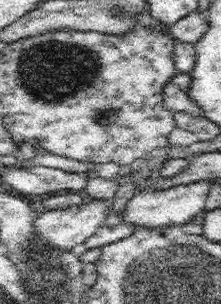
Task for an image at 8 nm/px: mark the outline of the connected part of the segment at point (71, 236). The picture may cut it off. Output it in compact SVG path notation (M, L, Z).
M90 198L79 206L49 210L35 218L37 233L53 247L71 250L93 236L108 215L113 213L112 200Z

